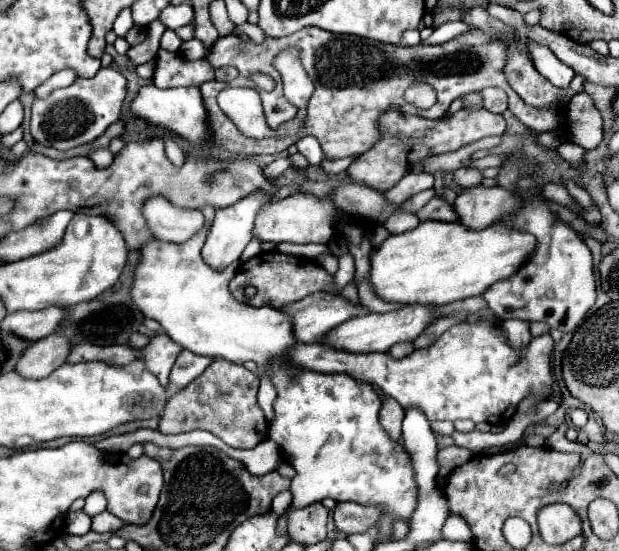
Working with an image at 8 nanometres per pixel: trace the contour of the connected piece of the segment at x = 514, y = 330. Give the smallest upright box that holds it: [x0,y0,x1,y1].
[500,319,530,349]

